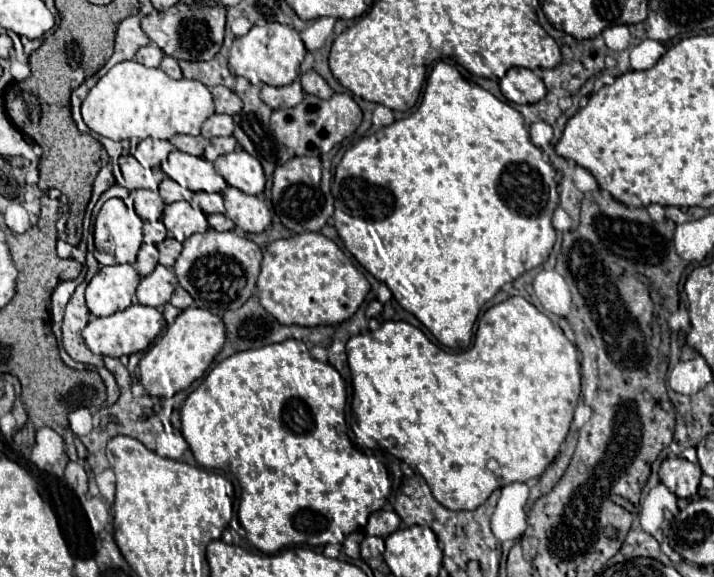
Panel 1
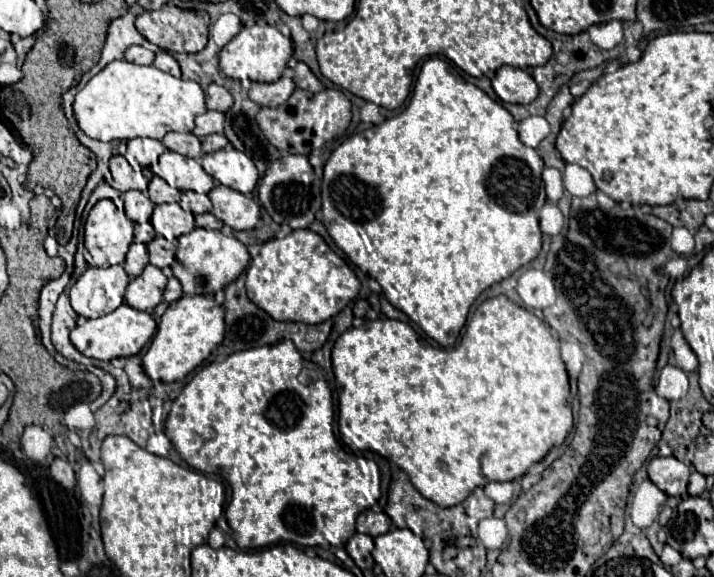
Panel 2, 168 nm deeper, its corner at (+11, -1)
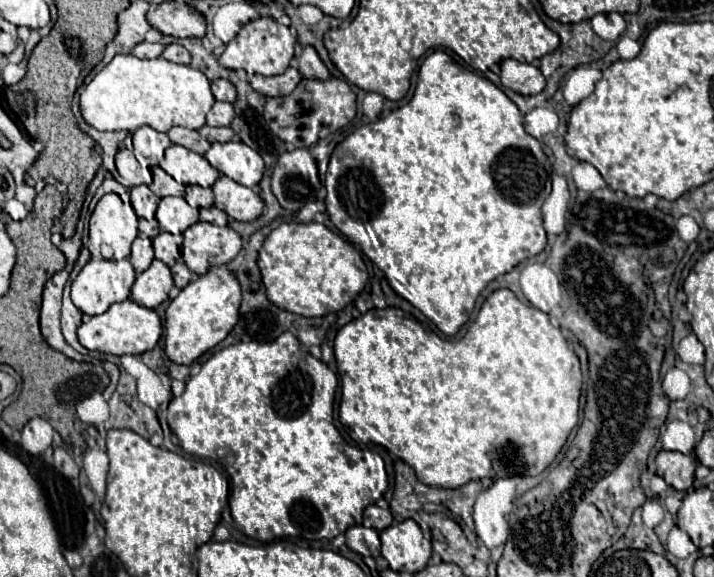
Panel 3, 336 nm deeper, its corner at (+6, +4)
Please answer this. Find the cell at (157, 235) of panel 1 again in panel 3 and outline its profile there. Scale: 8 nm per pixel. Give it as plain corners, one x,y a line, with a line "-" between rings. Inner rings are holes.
140,218
138,222
138,230
141,236
148,237
150,239
153,239
160,233
156,219
148,221
144,218

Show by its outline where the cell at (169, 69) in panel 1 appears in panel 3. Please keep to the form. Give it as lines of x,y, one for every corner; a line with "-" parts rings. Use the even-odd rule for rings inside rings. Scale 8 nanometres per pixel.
179,44
165,46
163,58
169,60
169,62
175,62
175,64
185,64
185,66
191,62
191,54
183,46
179,46

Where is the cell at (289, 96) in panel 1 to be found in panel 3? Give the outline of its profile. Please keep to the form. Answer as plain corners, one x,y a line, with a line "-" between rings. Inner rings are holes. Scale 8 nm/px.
287,68
279,76
253,76
251,86
253,86
253,90
257,90
259,94
263,94
267,98
275,98
275,96
291,94
293,88
299,84
299,80
301,80
299,70

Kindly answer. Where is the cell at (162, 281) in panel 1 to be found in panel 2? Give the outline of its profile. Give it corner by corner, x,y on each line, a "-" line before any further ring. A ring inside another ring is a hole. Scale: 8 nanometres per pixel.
146,265
142,275
130,281
124,299
130,307
150,313
162,301
164,287
166,287
164,273
154,265

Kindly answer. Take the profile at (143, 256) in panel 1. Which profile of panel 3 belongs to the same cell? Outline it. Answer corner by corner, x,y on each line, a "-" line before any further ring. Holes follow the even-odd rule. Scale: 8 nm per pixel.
135,238
131,254
129,254
129,262
133,264
135,272
143,272
149,268
149,264
153,262
153,246
149,238

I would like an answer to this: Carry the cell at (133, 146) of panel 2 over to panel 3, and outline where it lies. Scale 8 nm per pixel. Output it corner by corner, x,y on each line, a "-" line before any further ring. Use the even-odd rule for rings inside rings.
143,126
133,134
133,153
141,166
151,168
159,165
164,158
165,148
169,146
171,146
169,136
149,126

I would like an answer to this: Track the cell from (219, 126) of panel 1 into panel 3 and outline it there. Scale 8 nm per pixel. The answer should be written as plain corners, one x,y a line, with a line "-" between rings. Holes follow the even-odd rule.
215,102
207,114
209,126
229,126
233,120
233,106
229,102

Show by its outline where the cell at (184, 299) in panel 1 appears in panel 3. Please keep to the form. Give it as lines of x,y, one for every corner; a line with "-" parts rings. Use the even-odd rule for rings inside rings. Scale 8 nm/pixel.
177,262
171,268
171,272
173,272
173,282
175,282
177,288
185,288
191,282
191,278
193,278
193,274
189,272
189,268
183,262

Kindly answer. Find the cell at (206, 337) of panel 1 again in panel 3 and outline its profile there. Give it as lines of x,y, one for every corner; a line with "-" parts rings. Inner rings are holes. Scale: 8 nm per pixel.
227,266
211,268
203,276
195,276
171,300
165,318
165,356
175,364
193,364
201,354
215,348
233,330
239,316
241,288

